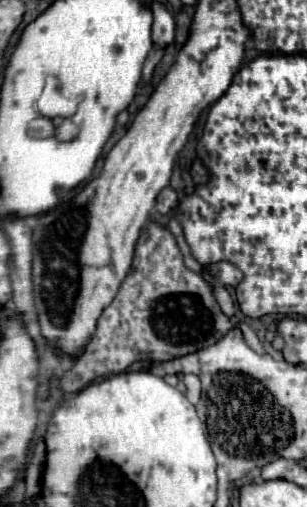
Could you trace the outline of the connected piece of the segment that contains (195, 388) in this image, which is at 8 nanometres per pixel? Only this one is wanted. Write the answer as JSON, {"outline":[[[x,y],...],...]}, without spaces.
{"outline":[[[185,375],[183,383],[187,387],[187,391],[185,391],[187,399],[195,405],[199,401],[199,397],[201,397],[201,381],[199,381],[199,377],[197,375]]]}

